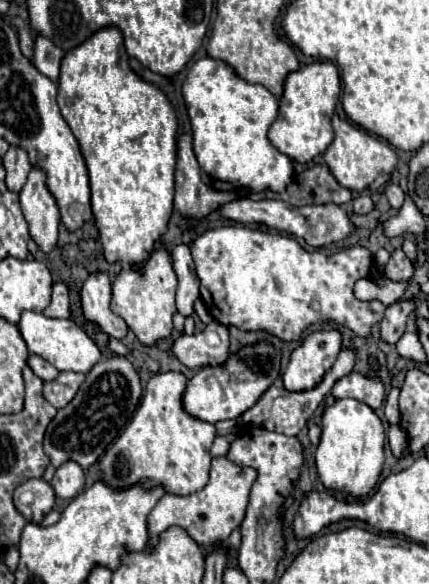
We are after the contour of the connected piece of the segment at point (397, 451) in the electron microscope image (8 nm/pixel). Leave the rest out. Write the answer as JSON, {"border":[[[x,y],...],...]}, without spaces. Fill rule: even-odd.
{"border":[[[391,426],[389,428],[389,448],[397,460],[405,458],[405,444],[407,444],[407,434],[403,432],[403,428]]]}

